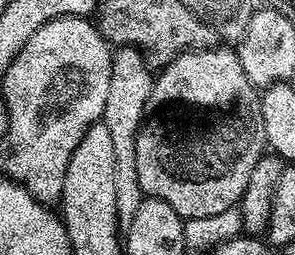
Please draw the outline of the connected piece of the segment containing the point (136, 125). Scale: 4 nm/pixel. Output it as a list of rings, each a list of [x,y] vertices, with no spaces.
[[[132,45],[116,48],[111,55],[111,74],[109,75],[109,96],[105,99],[105,111],[101,123],[109,131],[113,142],[115,170],[113,180],[117,194],[117,219],[120,230],[125,231],[133,223],[141,203],[145,200],[141,183],[137,183],[137,135],[143,125],[145,103],[151,94],[153,70],[147,64],[147,58]]]

